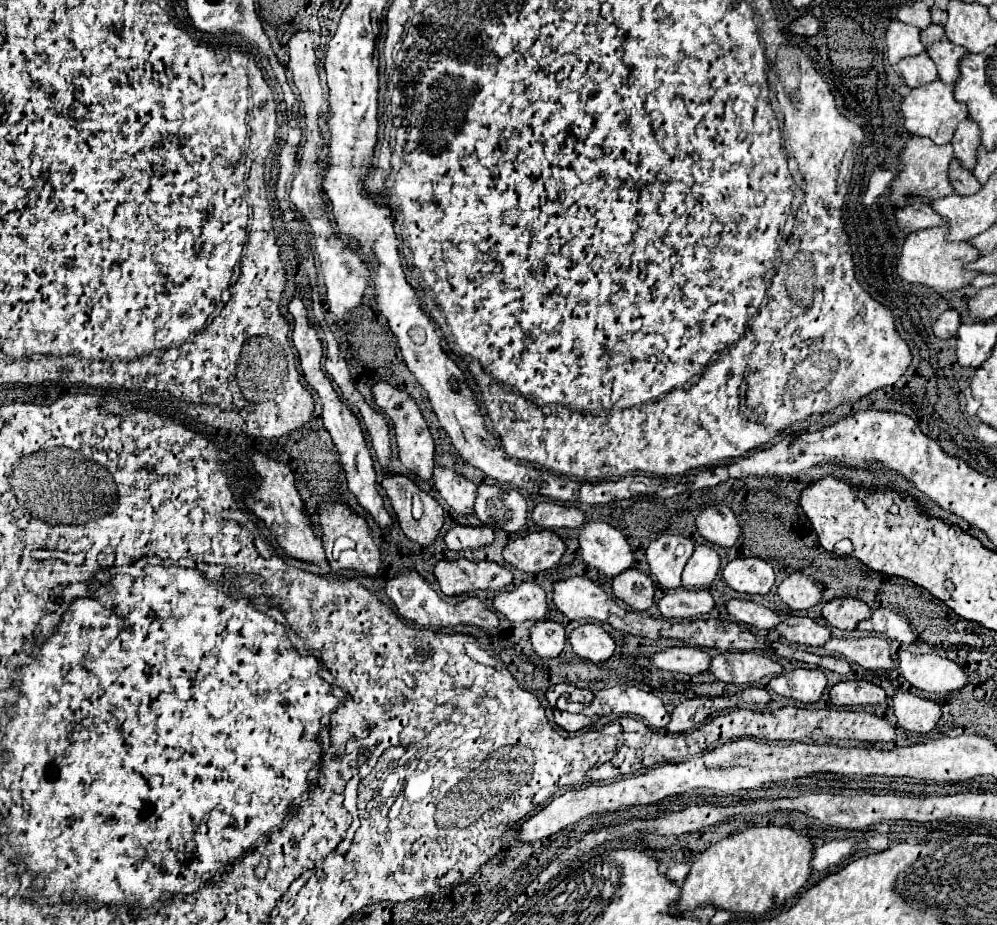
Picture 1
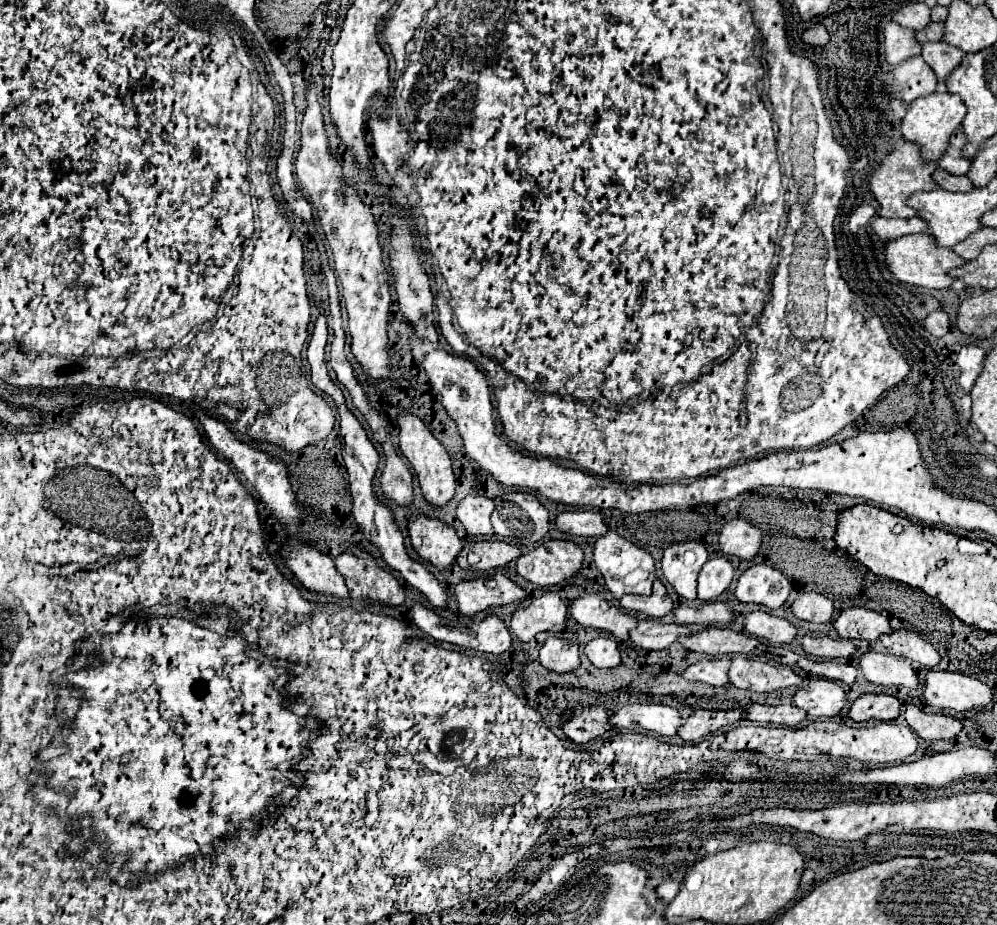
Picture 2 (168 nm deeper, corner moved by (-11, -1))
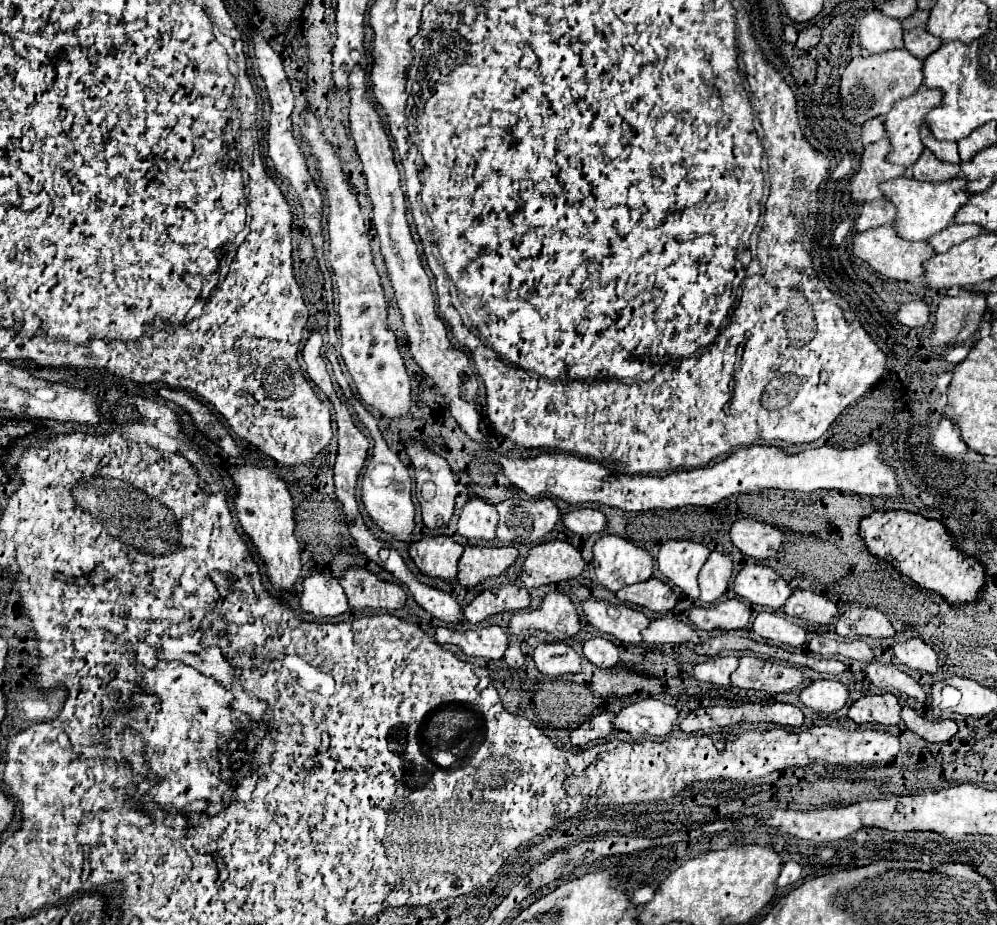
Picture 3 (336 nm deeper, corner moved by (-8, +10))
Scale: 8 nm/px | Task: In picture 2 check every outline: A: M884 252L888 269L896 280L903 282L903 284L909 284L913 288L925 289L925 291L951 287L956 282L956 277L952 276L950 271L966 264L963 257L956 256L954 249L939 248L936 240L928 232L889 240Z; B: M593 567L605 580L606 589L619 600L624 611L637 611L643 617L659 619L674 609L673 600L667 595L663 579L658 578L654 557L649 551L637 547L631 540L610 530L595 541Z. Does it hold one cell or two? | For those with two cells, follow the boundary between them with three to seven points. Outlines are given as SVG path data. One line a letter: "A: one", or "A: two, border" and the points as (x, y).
A: one
B: two, border (657, 578), (652, 582), (648, 594), (626, 593), (619, 600)

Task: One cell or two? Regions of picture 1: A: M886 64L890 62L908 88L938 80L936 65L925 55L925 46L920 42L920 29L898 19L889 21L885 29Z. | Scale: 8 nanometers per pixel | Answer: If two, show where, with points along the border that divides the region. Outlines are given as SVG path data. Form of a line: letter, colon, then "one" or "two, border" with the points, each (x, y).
A: two, border (924, 52), (906, 56), (892, 66)

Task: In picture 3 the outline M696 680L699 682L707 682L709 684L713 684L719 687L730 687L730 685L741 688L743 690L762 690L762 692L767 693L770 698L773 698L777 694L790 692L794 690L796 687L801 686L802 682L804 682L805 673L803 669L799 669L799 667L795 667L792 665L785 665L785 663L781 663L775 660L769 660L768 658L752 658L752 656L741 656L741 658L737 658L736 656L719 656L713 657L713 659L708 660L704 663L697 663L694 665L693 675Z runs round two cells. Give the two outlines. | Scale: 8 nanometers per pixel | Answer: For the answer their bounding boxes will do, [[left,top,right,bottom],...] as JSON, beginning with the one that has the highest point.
[[693,656,739,687],[731,656,804,698]]

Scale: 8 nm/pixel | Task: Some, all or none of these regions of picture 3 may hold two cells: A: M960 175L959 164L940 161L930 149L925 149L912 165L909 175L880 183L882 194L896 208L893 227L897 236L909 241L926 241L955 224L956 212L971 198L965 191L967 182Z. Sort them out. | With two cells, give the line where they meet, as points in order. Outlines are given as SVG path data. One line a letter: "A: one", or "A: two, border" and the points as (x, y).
A: two, border (909, 175), (926, 181), (943, 181), (959, 176)

